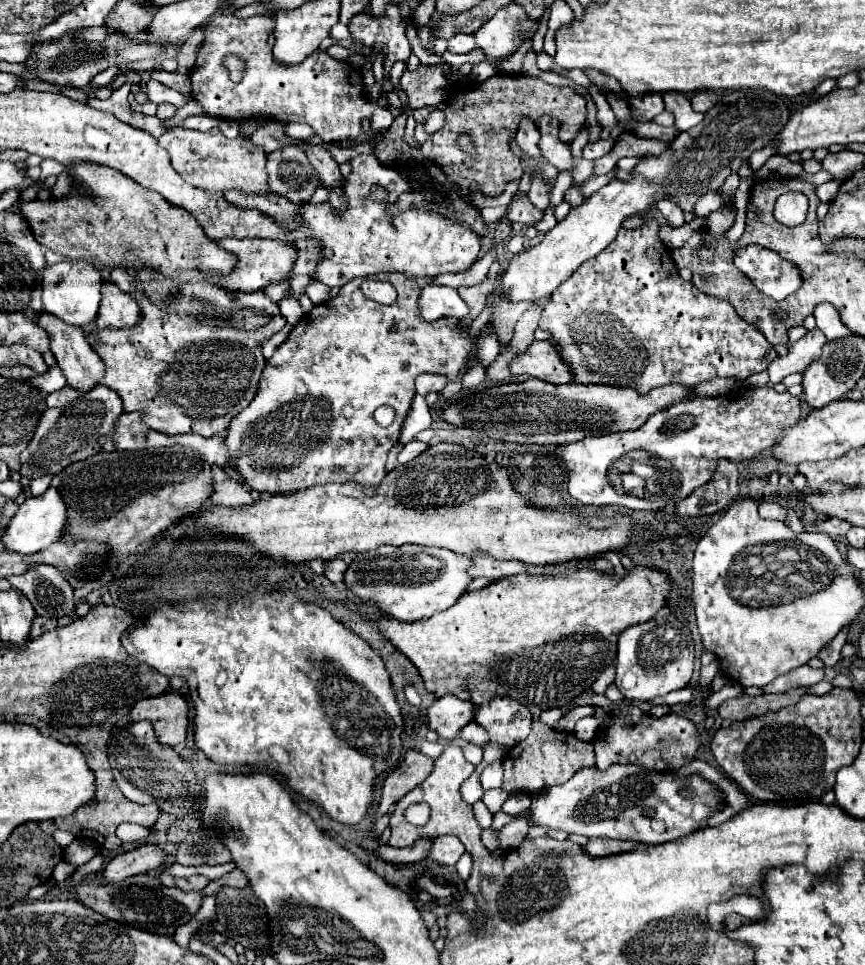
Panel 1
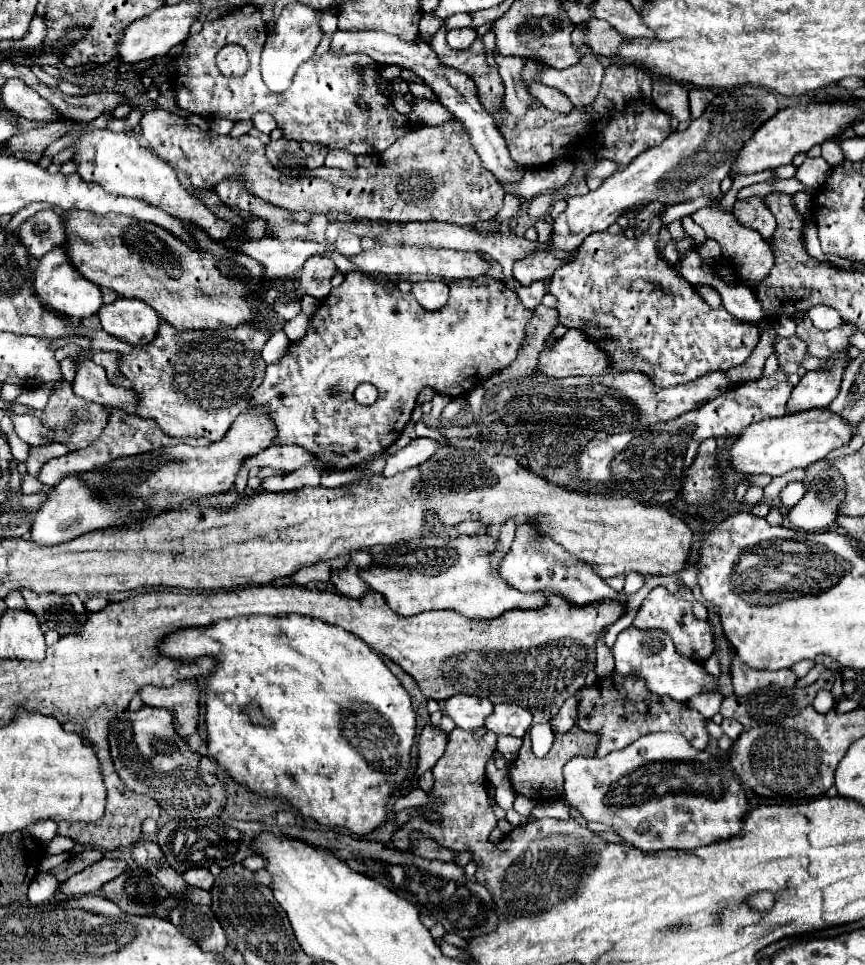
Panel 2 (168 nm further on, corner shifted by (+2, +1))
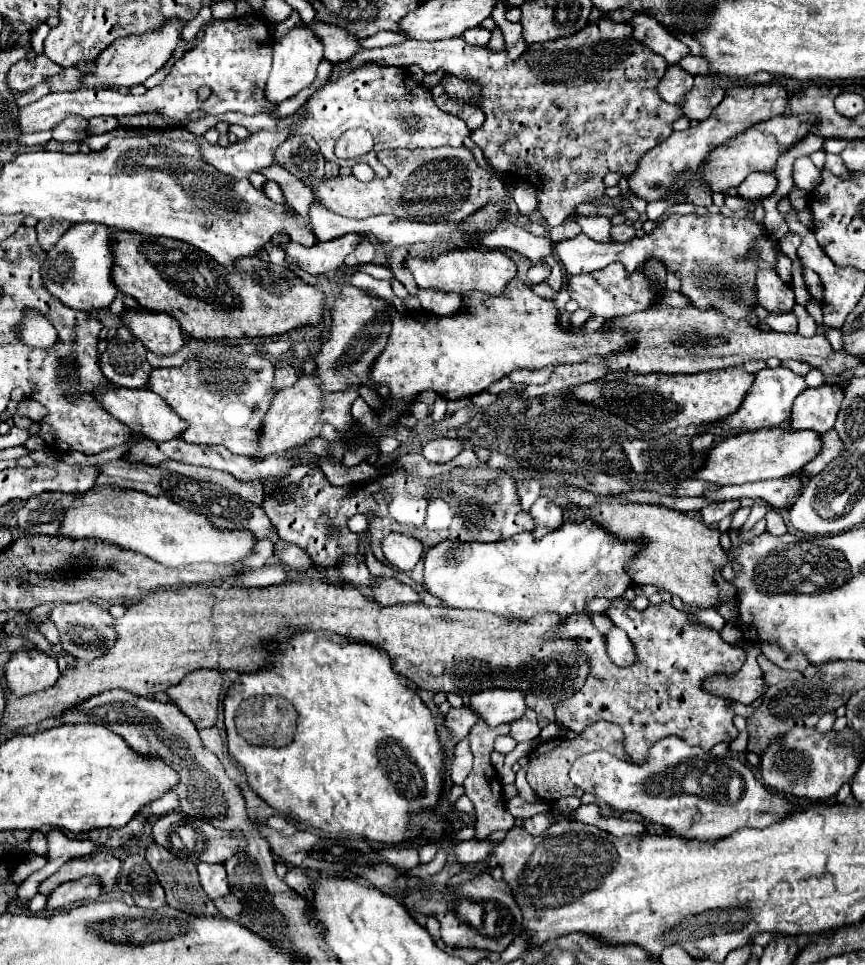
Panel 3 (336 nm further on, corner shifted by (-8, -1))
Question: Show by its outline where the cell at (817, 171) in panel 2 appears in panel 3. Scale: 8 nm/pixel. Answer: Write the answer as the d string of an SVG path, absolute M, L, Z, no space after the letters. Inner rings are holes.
M801 157L793 165L793 183L797 189L813 191L821 183L821 171L813 165L809 157Z

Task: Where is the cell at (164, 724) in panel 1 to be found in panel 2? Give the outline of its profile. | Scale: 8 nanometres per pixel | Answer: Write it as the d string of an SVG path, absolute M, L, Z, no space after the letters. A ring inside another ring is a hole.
M181 681L169 689L147 685L139 689L143 705L171 711L175 719L175 731L183 739L197 733L199 721L199 689L195 681Z

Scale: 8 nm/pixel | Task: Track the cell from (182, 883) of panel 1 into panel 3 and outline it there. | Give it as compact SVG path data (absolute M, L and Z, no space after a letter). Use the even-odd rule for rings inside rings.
M199 863L197 869L199 869L201 887L203 887L203 891L205 891L211 899L229 895L231 889L229 889L229 883L227 883L225 867L223 867L221 863L217 863L217 865L211 865L211 863Z

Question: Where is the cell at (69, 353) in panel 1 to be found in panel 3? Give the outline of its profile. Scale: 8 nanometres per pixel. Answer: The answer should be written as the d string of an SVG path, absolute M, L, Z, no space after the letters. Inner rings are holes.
M99 387L99 403L113 413L113 417L117 417L121 423L125 423L133 433L139 433L151 441L171 441L175 437L179 437L187 425L181 417L177 417L173 413L173 409L169 409L169 405L153 391L149 389L127 389L127 387Z

